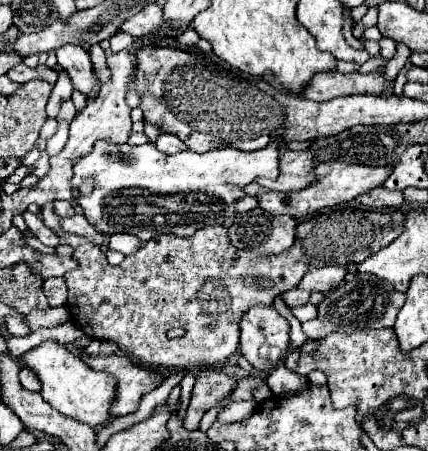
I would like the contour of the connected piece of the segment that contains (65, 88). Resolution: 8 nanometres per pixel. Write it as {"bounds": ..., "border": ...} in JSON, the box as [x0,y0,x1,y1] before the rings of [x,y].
{"bounds":[46,71,74,117],"border":[[[62,71],[62,73],[58,75],[56,85],[54,85],[54,91],[52,91],[52,97],[50,97],[50,101],[48,101],[46,113],[48,113],[50,117],[56,117],[56,115],[58,115],[60,105],[72,97],[72,91],[74,91],[72,81],[70,81],[70,77]]]}

